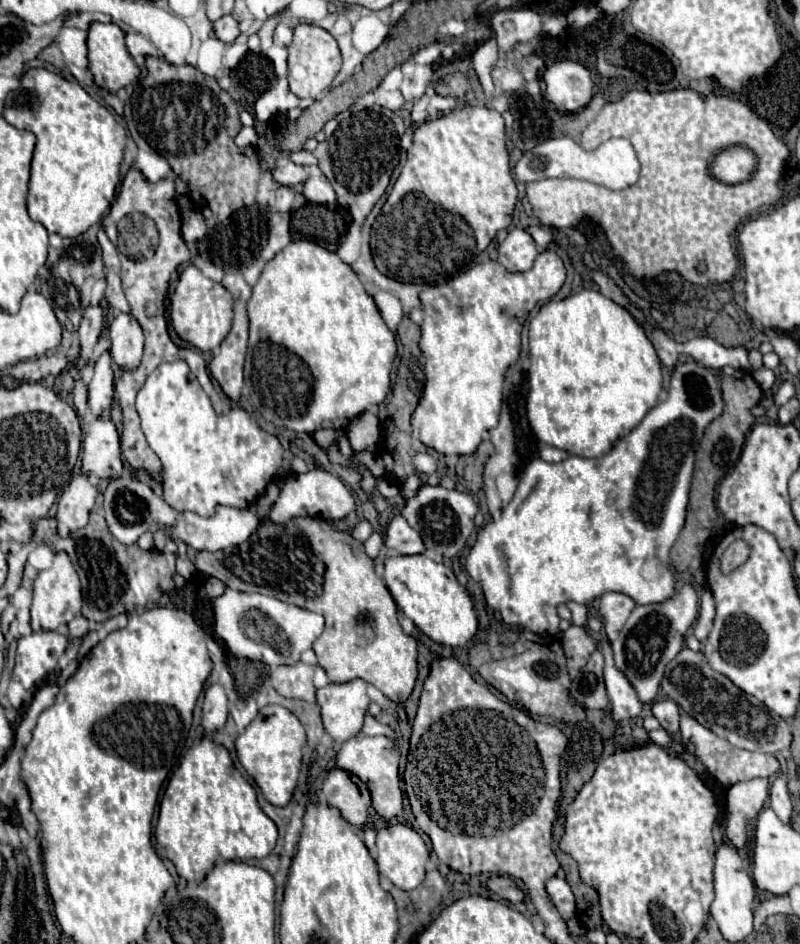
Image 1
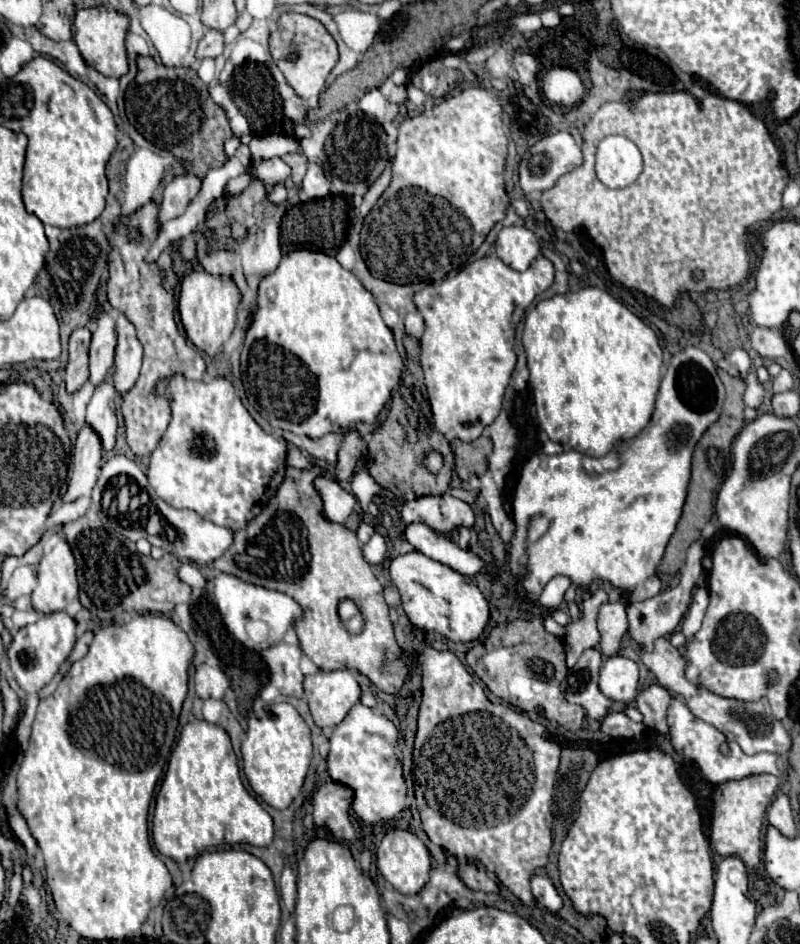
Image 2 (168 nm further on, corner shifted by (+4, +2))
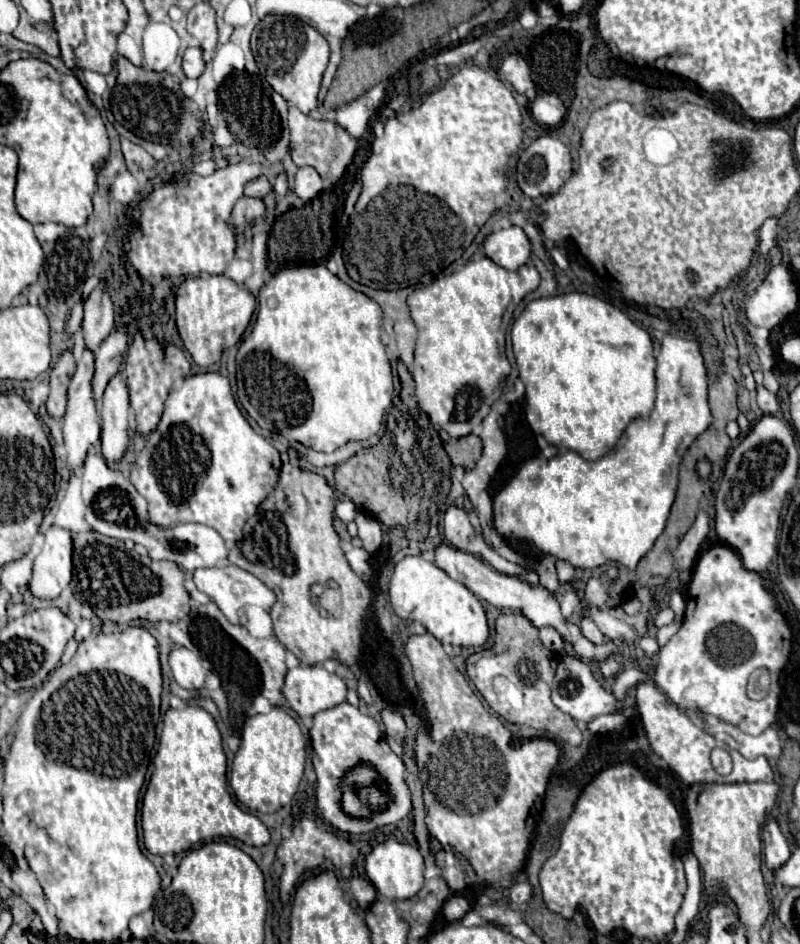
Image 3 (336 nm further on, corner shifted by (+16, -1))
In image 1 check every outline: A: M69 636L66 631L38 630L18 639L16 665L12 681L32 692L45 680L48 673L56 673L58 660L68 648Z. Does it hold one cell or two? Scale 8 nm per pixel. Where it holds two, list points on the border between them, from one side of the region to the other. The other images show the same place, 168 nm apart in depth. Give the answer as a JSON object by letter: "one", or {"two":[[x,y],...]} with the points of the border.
{"A":"one"}

